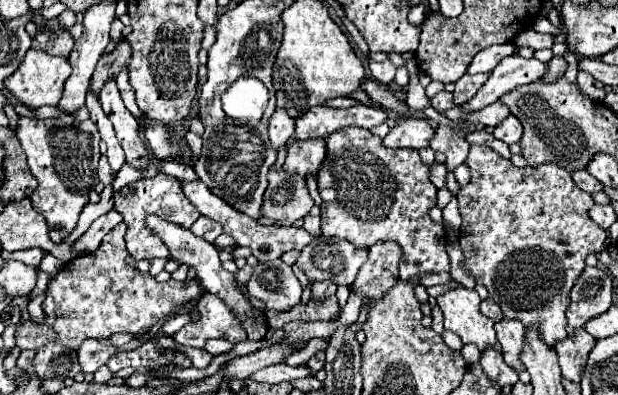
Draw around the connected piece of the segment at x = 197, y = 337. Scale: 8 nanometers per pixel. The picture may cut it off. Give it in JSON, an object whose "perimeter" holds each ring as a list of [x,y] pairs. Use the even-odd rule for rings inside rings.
{"perimeter":[[[205,292],[197,309],[200,311],[200,321],[188,323],[178,333],[174,333],[176,343],[188,347],[204,347],[206,339],[226,339],[230,343],[246,339],[244,327],[217,295]]]}

